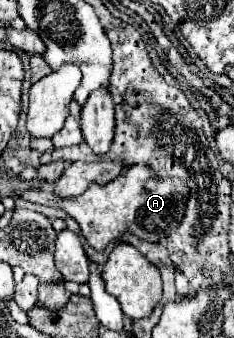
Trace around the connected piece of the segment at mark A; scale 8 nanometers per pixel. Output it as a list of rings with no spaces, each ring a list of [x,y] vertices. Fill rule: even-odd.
[[[135,164],[125,168],[113,182],[105,186],[93,184],[85,194],[75,198],[57,198],[53,194],[41,194],[41,190],[21,190],[21,198],[29,202],[41,202],[51,208],[65,210],[81,226],[81,234],[91,244],[93,250],[103,252],[111,240],[121,238],[123,234],[135,234],[141,240],[157,242],[165,238],[179,226],[185,212],[185,198],[189,196],[187,186],[179,178],[157,178],[151,168]]]

